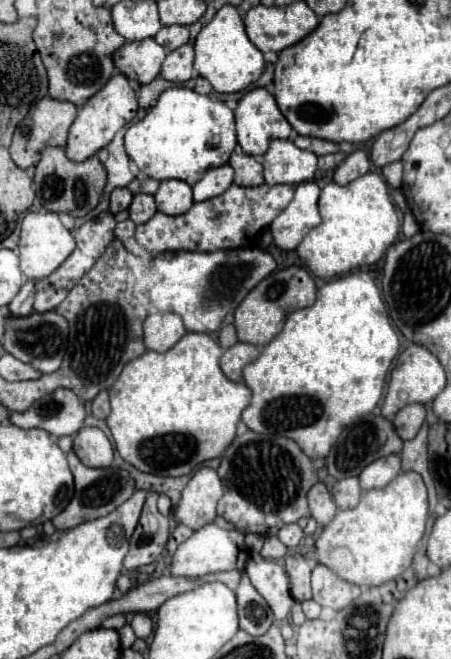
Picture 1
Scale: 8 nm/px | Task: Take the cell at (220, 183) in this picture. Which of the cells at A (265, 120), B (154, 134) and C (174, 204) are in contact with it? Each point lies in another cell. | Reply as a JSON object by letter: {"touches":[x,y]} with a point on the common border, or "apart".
{"A":"apart","B":{"touches":[207,170]},"C":{"touches":[192,194]}}

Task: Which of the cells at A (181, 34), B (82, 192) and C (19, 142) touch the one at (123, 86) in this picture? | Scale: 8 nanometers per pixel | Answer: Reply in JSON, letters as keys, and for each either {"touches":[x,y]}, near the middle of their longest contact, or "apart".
{"A":"apart","B":{"touches":[74,160]},"C":{"touches":[69,127]}}

